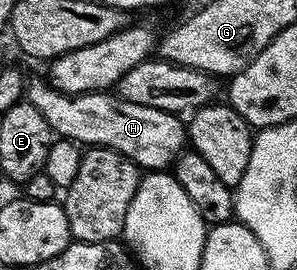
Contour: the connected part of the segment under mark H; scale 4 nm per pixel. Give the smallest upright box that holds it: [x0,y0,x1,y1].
[26,79,188,172]

